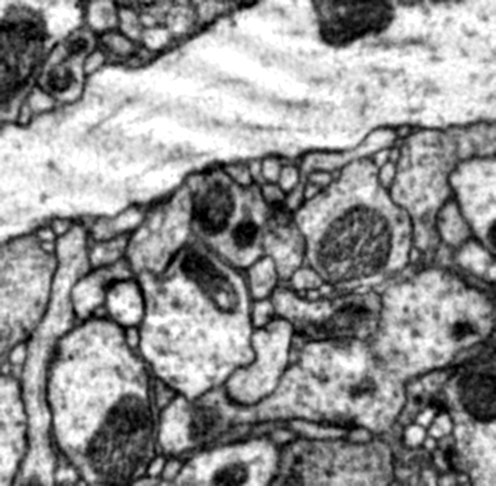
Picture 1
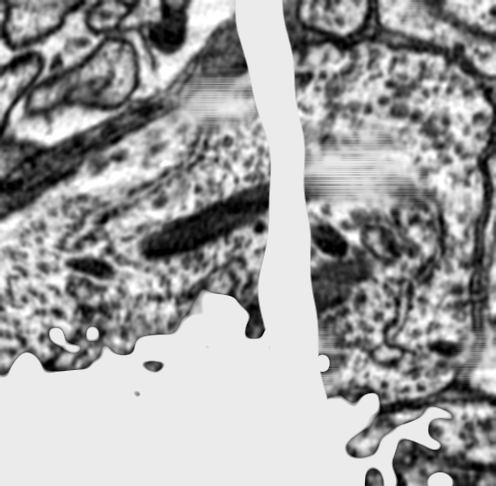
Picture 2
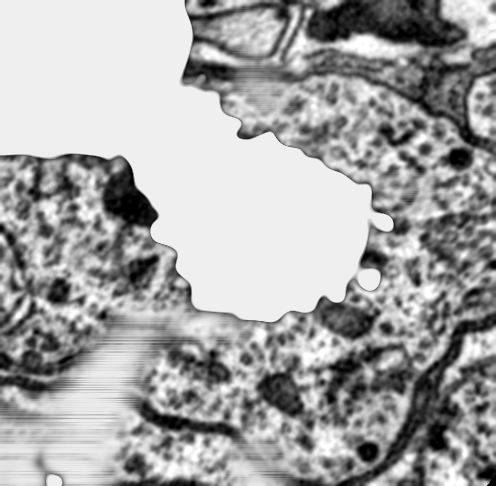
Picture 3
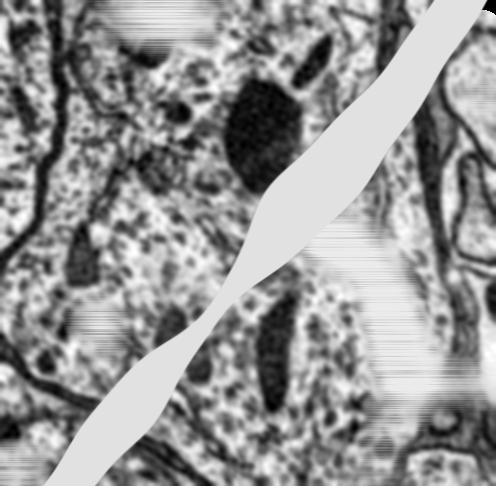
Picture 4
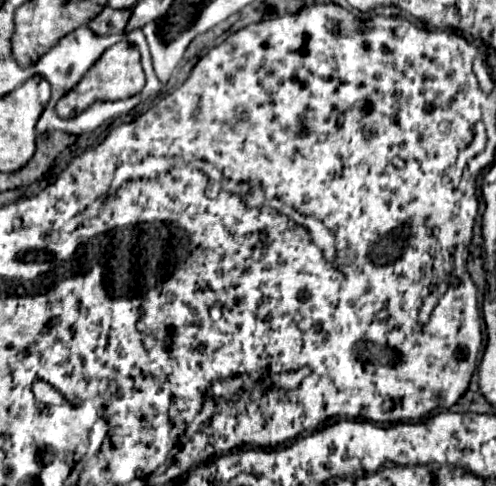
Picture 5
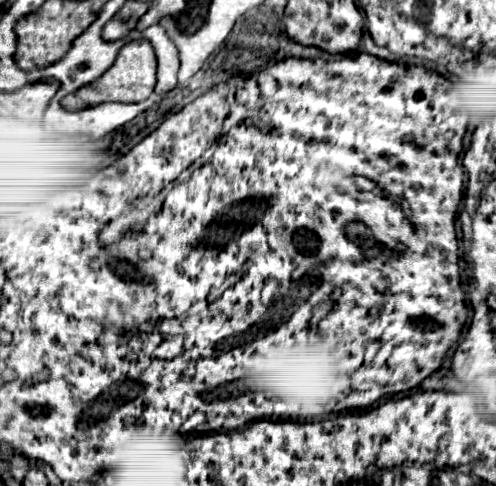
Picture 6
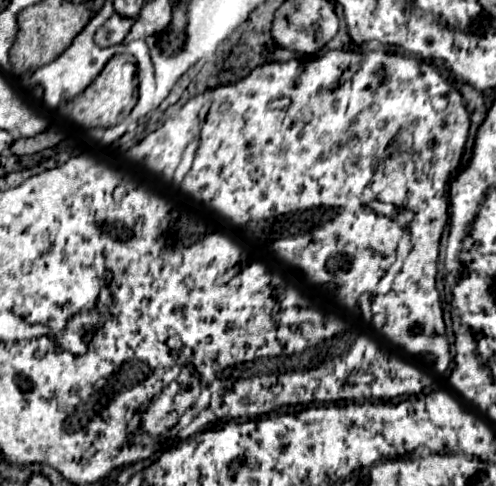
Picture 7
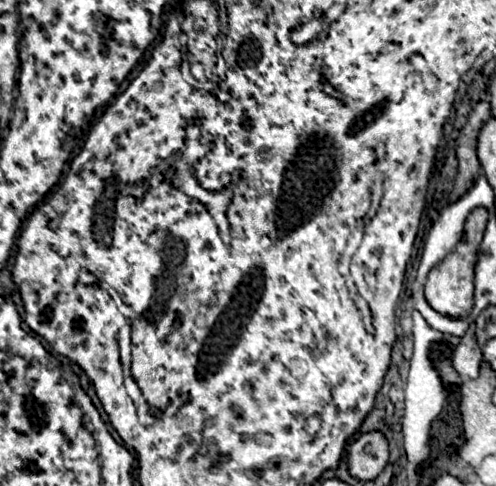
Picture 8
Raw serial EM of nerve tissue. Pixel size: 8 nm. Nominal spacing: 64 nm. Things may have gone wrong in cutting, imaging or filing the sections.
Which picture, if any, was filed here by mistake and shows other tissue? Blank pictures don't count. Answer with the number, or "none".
1

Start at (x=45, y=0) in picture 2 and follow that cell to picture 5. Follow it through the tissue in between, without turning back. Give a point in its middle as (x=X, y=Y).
(x=40, y=23)

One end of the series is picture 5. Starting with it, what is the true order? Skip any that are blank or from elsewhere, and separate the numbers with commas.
5, 3, 4, 8, 7, 2, 6

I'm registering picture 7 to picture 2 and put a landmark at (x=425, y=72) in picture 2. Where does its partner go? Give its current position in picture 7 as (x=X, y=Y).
(x=396, y=82)

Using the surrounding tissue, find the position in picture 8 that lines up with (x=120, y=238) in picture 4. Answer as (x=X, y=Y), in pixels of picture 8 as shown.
(x=141, y=219)

